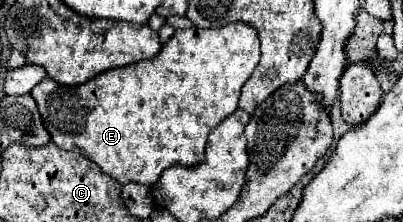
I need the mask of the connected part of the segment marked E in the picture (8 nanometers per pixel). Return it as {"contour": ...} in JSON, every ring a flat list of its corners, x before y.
{"contour":[[235,22,223,28,191,26,187,30,175,30,175,34,163,44,161,52,149,60,125,68,113,68,79,86,61,86,59,82,45,78,31,90,31,96,35,98,45,128,57,146,85,154,121,184,139,182,151,186,163,170,175,164,197,166,205,158,209,132,239,108,241,88,253,74,257,62,259,36,251,24]]}

